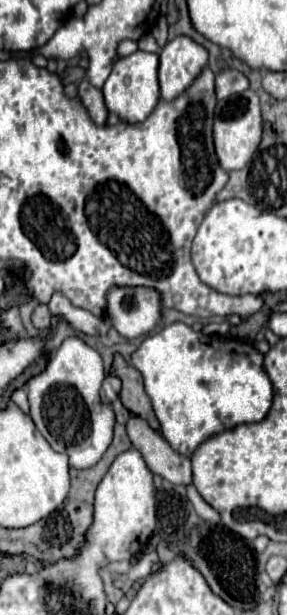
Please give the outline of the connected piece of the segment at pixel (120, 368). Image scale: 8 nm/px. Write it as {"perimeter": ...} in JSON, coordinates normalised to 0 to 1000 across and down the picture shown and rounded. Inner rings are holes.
{"perimeter":[[[404,577],[397,584],[397,600],[390,600],[397,610],[411,610],[425,616],[425,636],[418,636],[418,649],[425,649],[425,659],[460,672],[460,675],[481,675],[495,678],[502,685],[516,685],[516,691],[537,698],[537,701],[557,701],[557,688],[530,668],[530,655],[502,636],[502,626],[495,626],[495,610],[432,590],[432,584],[418,577]]]}

